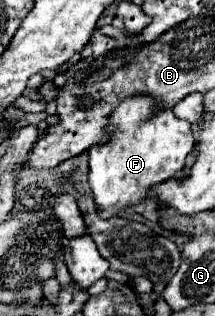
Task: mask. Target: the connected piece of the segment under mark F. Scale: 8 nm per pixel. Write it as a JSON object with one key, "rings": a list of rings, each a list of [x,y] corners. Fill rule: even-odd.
{"rings":[[[132,96],[116,106],[110,118],[112,138],[106,144],[92,146],[88,150],[90,158],[90,188],[94,194],[96,212],[100,216],[112,218],[120,214],[120,208],[140,204],[148,198],[152,186],[174,178],[182,168],[184,160],[194,148],[194,138],[190,124],[178,120],[174,112],[158,110],[156,102],[148,96]],[[140,116],[154,116],[140,120]]]}

